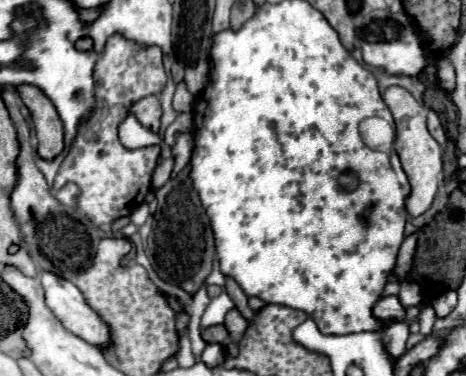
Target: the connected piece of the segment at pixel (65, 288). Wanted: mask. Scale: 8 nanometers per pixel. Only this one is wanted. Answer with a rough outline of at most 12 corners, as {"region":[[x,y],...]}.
{"region":[[42,271],[46,305],[68,331],[96,347],[108,325],[72,281]]}

